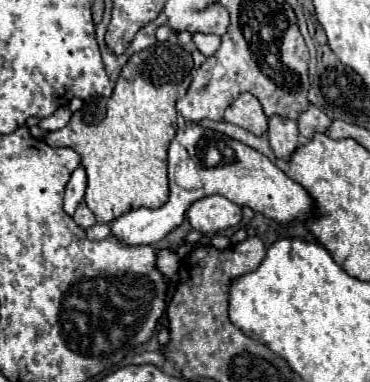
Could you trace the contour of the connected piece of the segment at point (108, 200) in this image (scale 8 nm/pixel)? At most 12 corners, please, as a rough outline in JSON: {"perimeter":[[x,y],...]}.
{"perimeter":[[174,39],[128,59],[50,147],[70,147],[100,223],[168,201],[174,105]]}

